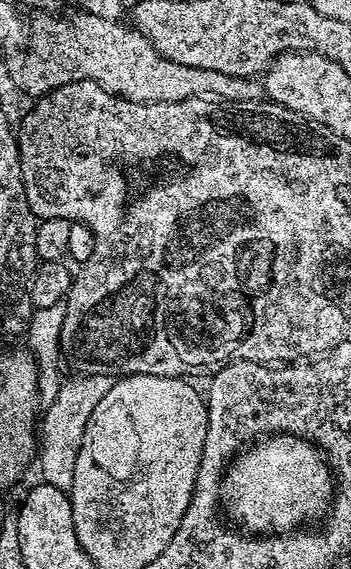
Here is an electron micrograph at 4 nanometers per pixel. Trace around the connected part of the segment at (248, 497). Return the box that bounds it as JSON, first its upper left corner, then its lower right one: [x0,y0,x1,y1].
[223,434,335,534]

